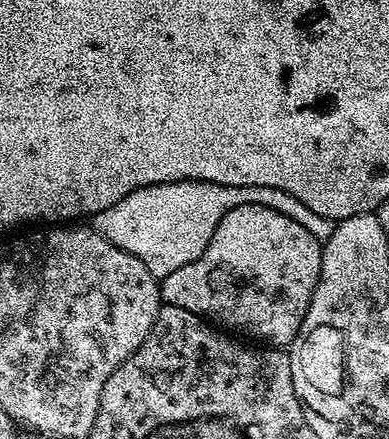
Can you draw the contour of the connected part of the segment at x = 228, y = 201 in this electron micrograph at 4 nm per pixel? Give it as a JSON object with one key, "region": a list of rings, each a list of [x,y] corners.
{"region":[[[186,179],[172,183],[154,183],[148,187],[137,189],[117,205],[109,205],[109,209],[101,209],[101,213],[90,216],[90,226],[103,235],[117,249],[128,251],[137,256],[141,265],[153,273],[157,280],[169,277],[169,273],[181,269],[181,265],[189,265],[189,261],[197,261],[201,253],[209,245],[213,233],[217,233],[217,225],[221,225],[221,217],[229,213],[229,209],[237,209],[241,205],[265,205],[277,213],[285,213],[297,225],[305,225],[309,233],[320,241],[326,241],[335,231],[336,220],[321,217],[321,213],[313,213],[305,201],[272,187],[234,187],[220,183],[206,183],[200,179]]]}

